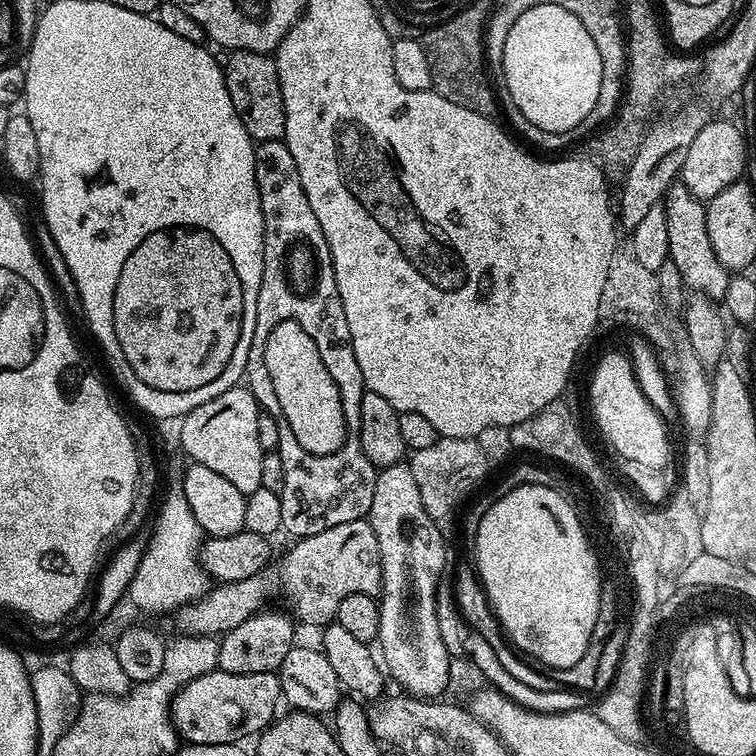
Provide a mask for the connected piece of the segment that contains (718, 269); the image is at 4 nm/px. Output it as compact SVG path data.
M677 182L668 189L662 201L666 212L667 237L669 239L668 259L671 267L676 267L684 284L696 294L709 296L714 301L723 301L728 281L729 269L718 262L718 254L714 254L714 246L710 242L710 230L706 230L706 214L708 209L705 201L699 200L682 182Z

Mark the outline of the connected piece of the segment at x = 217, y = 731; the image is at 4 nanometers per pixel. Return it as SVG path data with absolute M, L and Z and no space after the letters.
M217 670L194 678L177 692L172 699L172 725L179 739L189 744L234 744L263 732L277 715L279 704L282 695L276 672L230 674Z

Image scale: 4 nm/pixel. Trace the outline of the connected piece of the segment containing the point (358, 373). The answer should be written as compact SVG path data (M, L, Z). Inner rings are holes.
M261 140L255 149L256 181L264 215L264 273L256 307L256 329L248 355L246 386L254 394L261 409L271 414L274 422L281 426L286 415L282 412L274 386L269 383L268 373L263 366L264 341L268 328L272 328L280 317L299 316L308 332L328 332L328 344L332 344L332 348L328 348L328 352L332 352L332 356L328 356L328 368L331 368L343 389L344 405L353 434L344 452L324 458L324 452L302 452L306 448L304 444L296 444L286 429L280 427L278 430L278 451L282 458L282 470L286 470L286 486L279 492L282 529L285 533L289 532L292 538L299 538L322 534L322 530L330 530L330 526L342 526L342 522L365 519L374 502L378 469L368 461L366 454L362 454L360 403L366 389L362 370L358 370L358 362L354 358L350 326L346 326L346 310L342 310L342 298L338 294L338 282L334 278L326 234L322 234L322 226L318 226L318 218L314 218L314 210L310 210L310 202L298 178L298 166L294 166L294 154L290 154L287 144L283 140ZM292 240L320 244L320 252L316 252L316 256L320 256L320 280L316 280L316 288L312 288L312 292L308 292L308 288L304 288L304 292L296 292L296 288L288 284L288 276L284 276L284 248L288 248Z

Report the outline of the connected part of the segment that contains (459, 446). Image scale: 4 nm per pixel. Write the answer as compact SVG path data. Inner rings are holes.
M441 436L427 450L411 453L410 467L414 482L418 482L422 506L432 520L443 522L483 482L484 475L488 472L488 456L480 443L476 438Z

